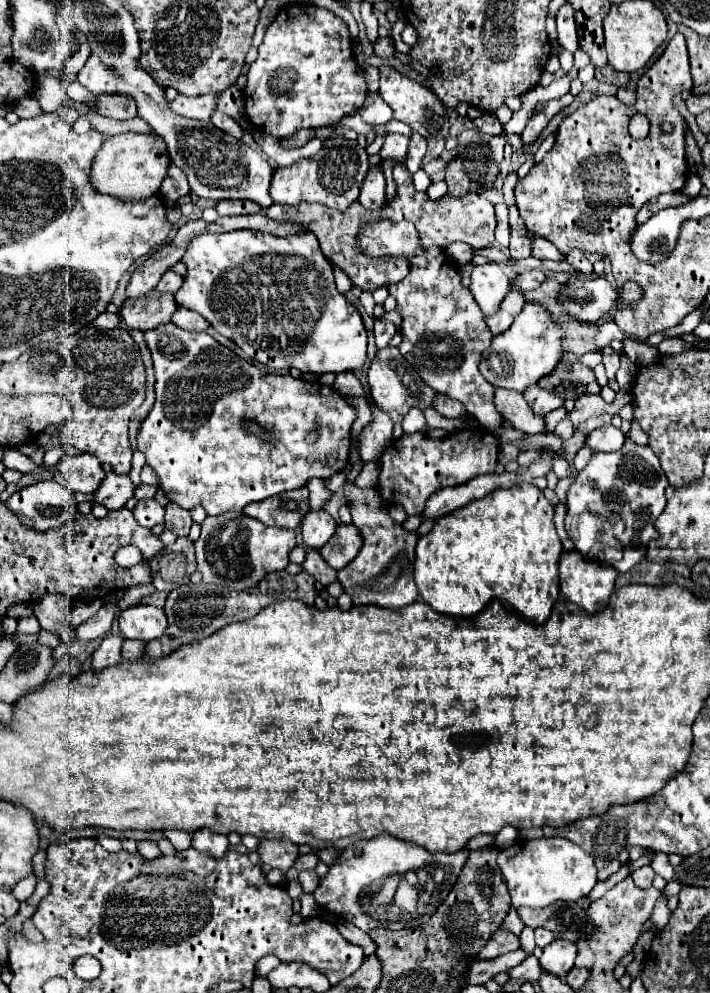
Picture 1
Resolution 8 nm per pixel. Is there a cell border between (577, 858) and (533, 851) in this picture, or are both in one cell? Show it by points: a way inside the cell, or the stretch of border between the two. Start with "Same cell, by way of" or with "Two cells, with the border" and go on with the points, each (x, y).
Same cell, by way of (577, 856)

